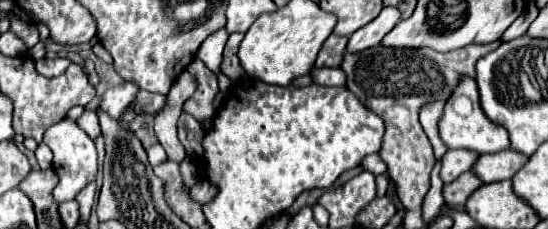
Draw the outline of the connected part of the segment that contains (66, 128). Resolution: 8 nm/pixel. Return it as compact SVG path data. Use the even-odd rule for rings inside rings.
M64 118L56 124L52 124L46 134L44 134L44 144L52 150L54 154L54 170L60 176L58 186L54 188L54 200L58 204L76 198L76 194L90 182L96 180L98 174L98 162L96 162L96 146L92 138L70 118Z

